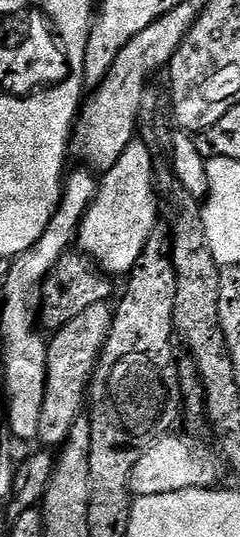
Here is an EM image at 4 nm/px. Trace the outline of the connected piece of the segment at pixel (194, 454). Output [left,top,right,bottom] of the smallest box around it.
[132,432,220,498]

